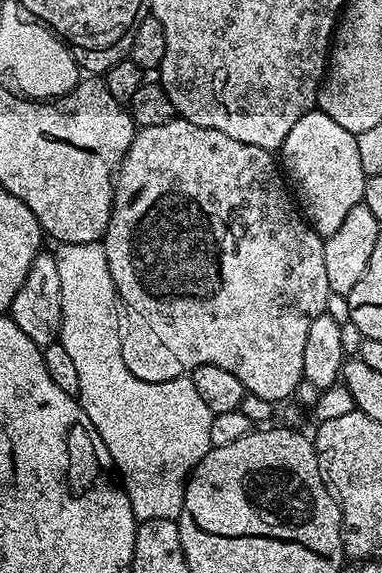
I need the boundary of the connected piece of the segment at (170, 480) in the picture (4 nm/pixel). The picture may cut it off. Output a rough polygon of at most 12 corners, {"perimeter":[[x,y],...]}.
{"perimeter":[[101,242],[60,243],[60,342],[135,520],[177,520],[215,415],[120,353]]}

